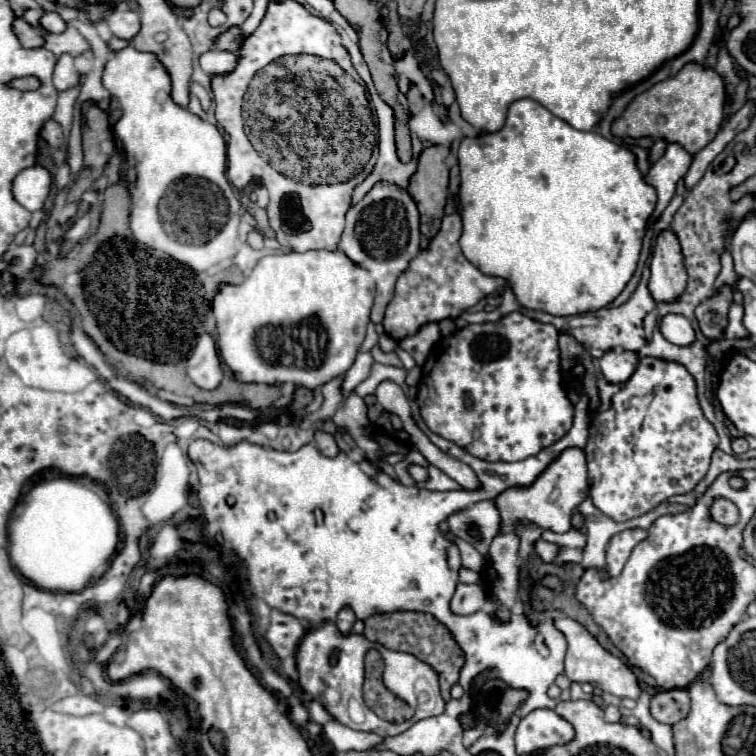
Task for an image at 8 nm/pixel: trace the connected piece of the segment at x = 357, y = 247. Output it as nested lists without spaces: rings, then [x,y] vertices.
[[[387,181],[377,183],[359,203],[347,211],[347,225],[339,241],[339,249],[359,267],[367,269],[377,283],[375,305],[371,309],[371,321],[381,323],[387,303],[393,297],[397,277],[407,269],[409,261],[421,251],[419,233],[419,211],[411,195]]]

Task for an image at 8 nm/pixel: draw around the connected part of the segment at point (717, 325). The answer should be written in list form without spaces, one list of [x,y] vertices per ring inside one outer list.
[[[721,287],[713,297],[705,299],[695,309],[699,329],[707,339],[723,337],[723,329],[727,325],[727,311],[731,303],[733,303],[733,293],[729,291],[729,287]]]

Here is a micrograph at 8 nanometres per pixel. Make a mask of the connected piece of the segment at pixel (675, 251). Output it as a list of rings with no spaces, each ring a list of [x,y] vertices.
[[[661,231],[653,249],[649,291],[657,301],[677,299],[687,285],[683,255],[677,237],[671,231]]]

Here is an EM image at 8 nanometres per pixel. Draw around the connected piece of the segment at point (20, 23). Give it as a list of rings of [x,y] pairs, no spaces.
[[[15,19],[13,29],[15,29],[15,33],[17,33],[17,37],[19,37],[19,41],[25,49],[37,49],[37,47],[45,45],[45,39],[43,39],[41,31],[31,27],[25,19]]]

